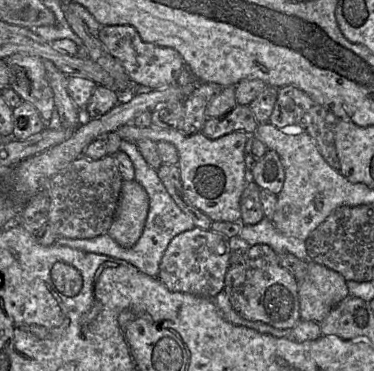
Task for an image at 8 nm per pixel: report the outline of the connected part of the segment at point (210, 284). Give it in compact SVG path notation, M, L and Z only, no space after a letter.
M195 227L170 242L161 260L157 278L172 292L214 298L224 289L231 252L230 242L224 235Z

